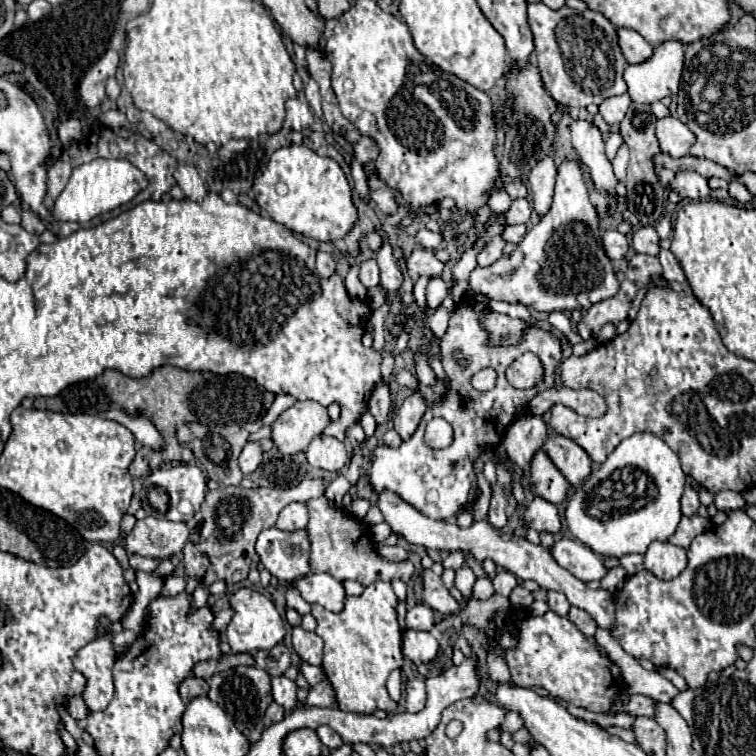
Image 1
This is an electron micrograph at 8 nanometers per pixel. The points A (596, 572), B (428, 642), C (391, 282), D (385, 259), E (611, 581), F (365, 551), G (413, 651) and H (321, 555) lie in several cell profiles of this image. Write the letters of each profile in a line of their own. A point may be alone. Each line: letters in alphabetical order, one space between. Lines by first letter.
A
B G
C D
E
F H

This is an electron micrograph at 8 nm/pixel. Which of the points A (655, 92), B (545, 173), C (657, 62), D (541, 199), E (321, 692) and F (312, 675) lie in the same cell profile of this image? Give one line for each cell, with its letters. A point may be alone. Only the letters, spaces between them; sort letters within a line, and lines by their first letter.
A C
B D
E
F

